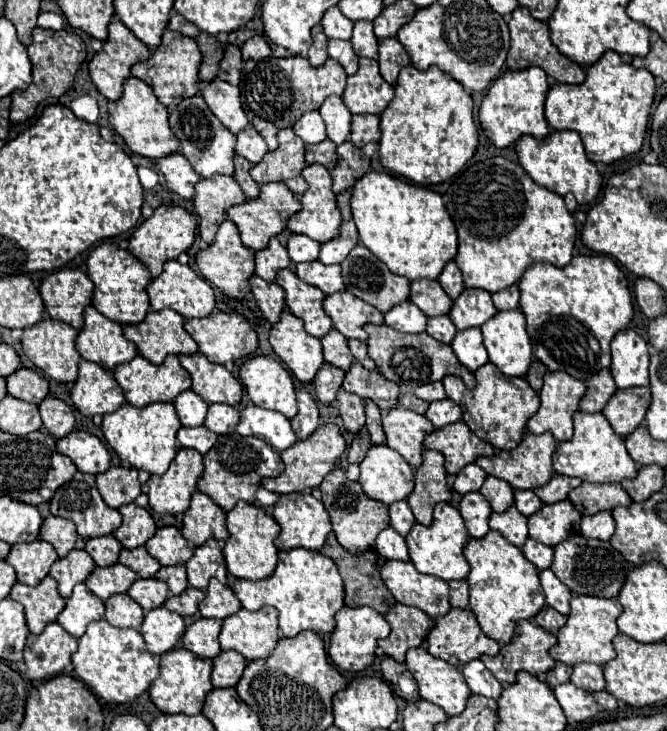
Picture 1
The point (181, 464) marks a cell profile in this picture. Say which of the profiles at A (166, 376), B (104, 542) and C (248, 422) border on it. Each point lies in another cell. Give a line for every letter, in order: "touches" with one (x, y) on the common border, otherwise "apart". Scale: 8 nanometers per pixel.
A: apart
B: apart
C: apart

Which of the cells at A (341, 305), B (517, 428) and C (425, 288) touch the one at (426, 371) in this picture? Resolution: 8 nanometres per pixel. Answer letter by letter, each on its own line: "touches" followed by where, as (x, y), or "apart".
A: touches (371, 323)
B: touches (463, 381)
C: apart

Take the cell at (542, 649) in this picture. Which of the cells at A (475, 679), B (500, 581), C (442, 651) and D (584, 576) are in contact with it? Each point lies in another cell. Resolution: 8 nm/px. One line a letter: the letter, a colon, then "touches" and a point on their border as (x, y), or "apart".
A: touches (491, 672)
B: touches (515, 630)
C: touches (491, 655)
D: apart

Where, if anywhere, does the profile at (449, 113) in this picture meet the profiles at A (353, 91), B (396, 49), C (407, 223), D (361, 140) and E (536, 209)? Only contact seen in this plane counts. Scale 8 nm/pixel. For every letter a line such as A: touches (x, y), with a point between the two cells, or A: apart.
A: touches (390, 101)
B: touches (399, 72)
C: touches (405, 179)
D: touches (380, 128)
E: touches (457, 174)

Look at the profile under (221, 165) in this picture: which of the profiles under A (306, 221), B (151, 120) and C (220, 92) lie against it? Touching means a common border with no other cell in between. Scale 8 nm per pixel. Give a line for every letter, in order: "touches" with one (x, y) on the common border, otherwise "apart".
A: apart
B: touches (173, 130)
C: touches (216, 116)

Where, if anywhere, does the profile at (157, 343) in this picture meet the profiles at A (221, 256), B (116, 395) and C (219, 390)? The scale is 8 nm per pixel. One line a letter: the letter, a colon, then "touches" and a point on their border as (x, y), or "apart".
A: apart
B: apart
C: touches (188, 354)

